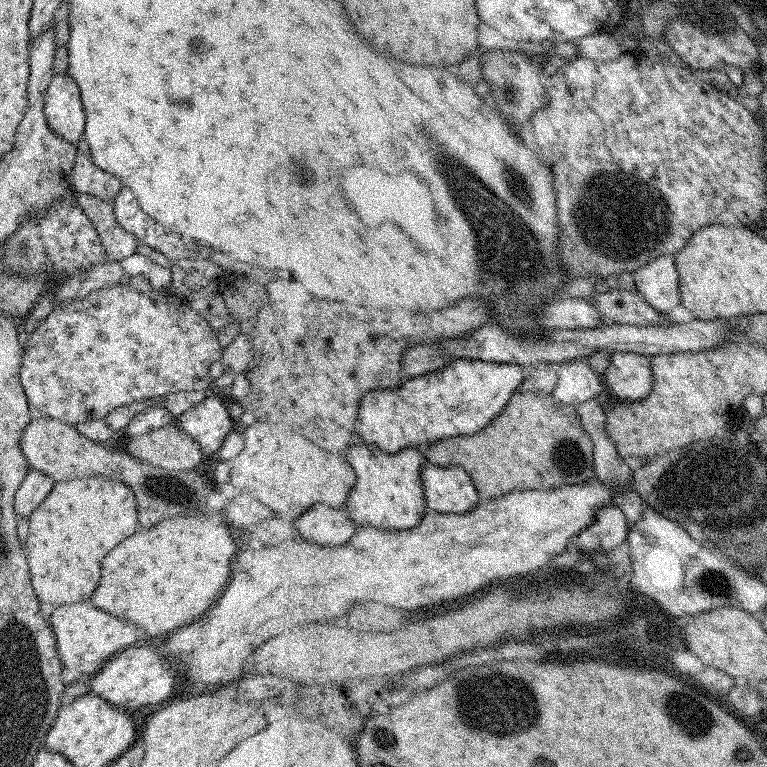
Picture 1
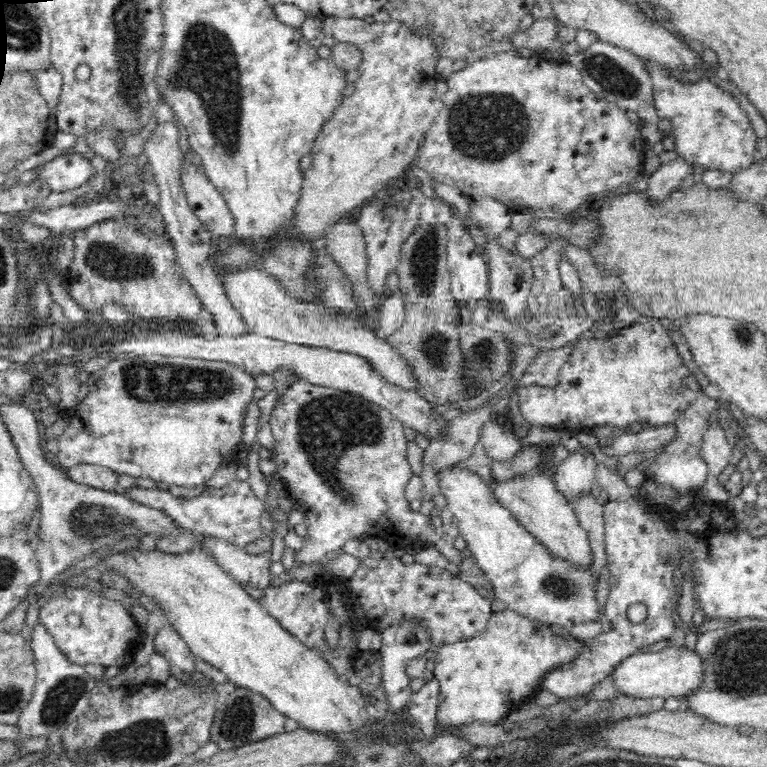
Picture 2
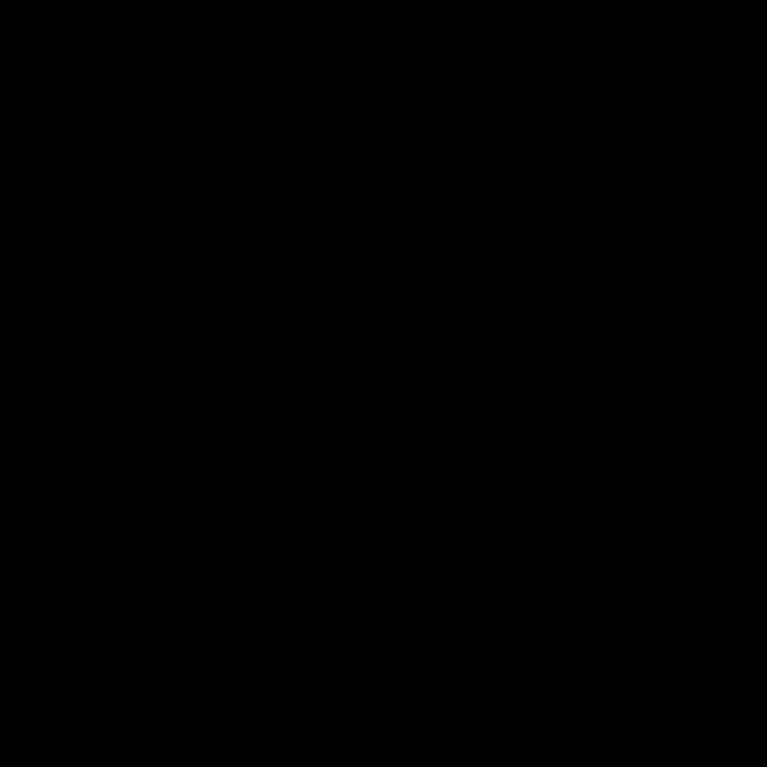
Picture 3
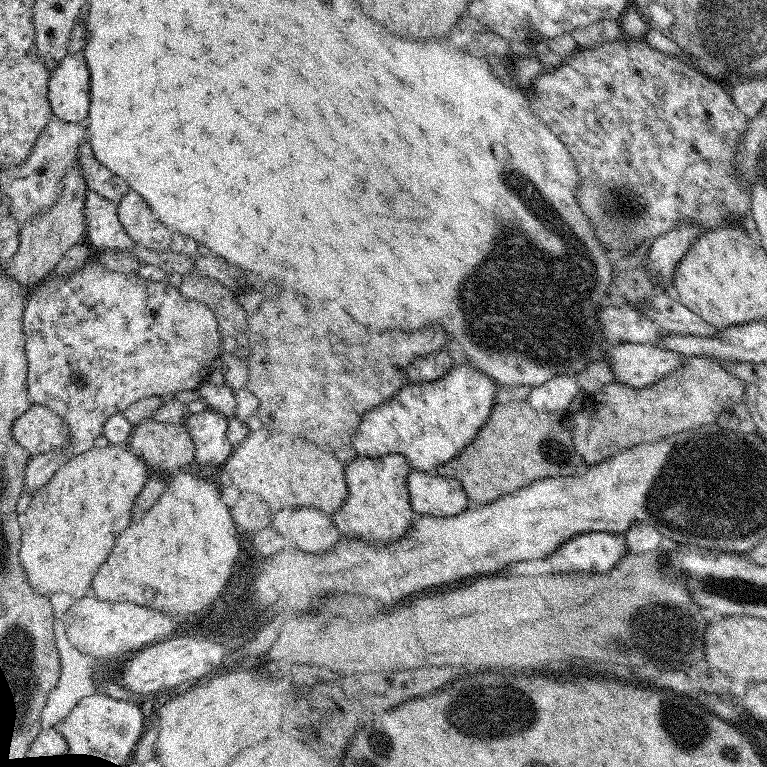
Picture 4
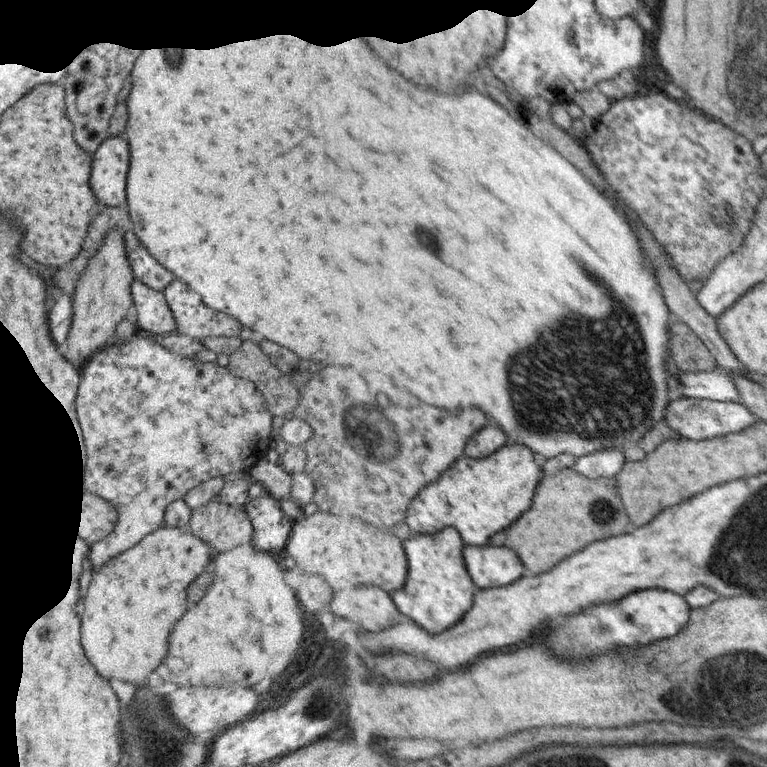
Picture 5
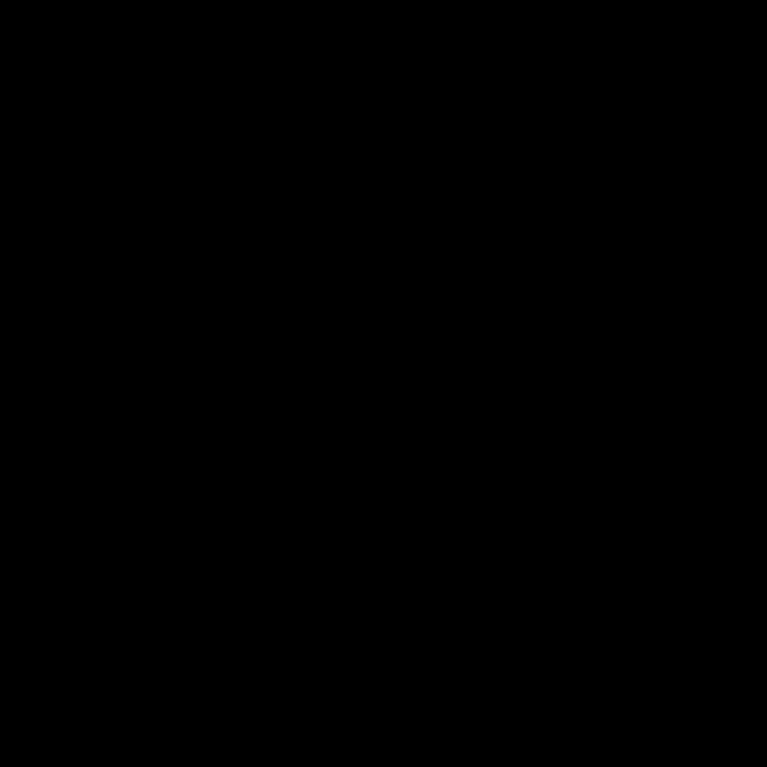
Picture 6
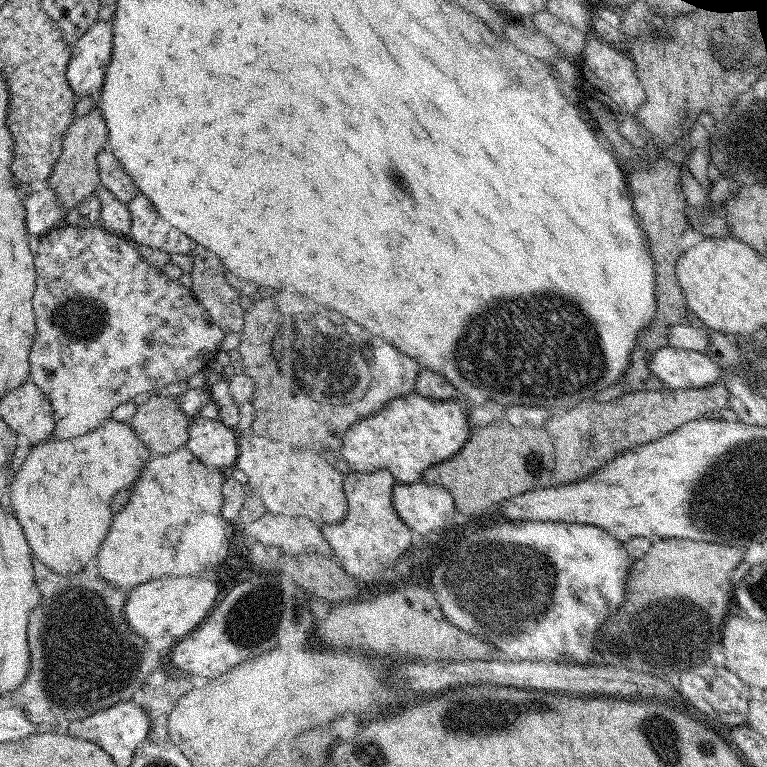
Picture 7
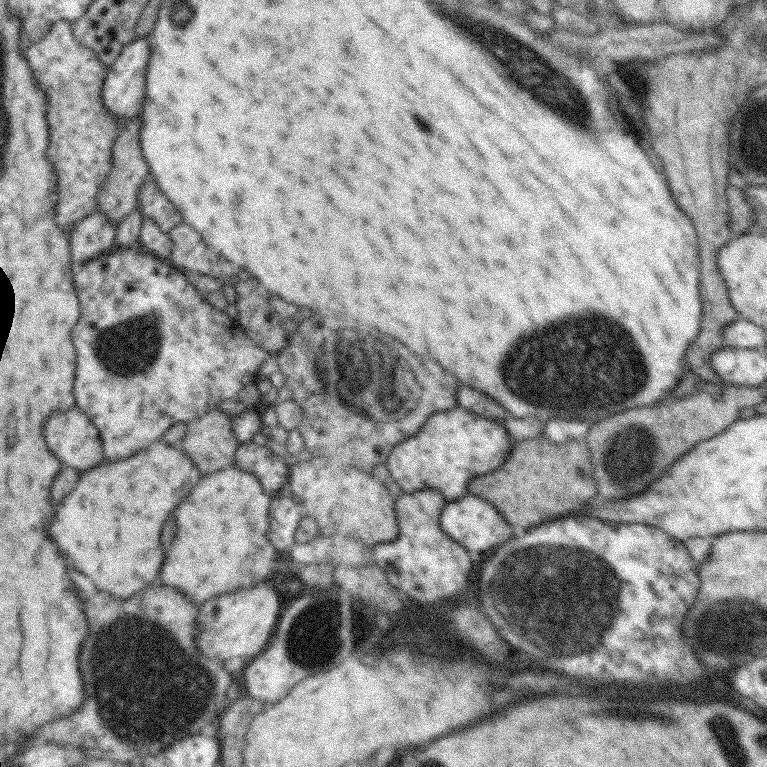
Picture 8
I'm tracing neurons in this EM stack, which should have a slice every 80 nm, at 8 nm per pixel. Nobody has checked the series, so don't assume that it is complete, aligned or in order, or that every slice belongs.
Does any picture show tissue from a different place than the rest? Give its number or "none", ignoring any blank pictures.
2

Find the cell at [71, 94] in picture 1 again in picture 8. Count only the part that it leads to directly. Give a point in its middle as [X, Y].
[123, 90]

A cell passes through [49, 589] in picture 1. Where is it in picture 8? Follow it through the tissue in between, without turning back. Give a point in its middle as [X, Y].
[116, 514]

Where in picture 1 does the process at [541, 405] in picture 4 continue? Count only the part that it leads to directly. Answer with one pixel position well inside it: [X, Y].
[580, 382]

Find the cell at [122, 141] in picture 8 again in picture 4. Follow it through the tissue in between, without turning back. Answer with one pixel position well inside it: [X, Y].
[43, 240]

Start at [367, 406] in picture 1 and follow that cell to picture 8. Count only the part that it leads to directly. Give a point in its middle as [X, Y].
[453, 446]

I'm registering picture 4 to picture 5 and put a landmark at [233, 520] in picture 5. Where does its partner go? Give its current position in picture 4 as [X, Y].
[175, 436]

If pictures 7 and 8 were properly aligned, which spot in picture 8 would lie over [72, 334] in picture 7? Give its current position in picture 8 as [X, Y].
[115, 366]

